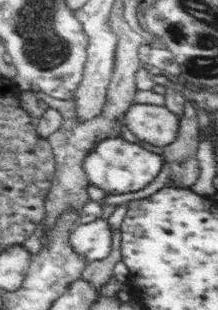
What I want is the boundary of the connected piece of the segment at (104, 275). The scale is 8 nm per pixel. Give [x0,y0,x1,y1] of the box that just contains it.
[80,230,122,288]

